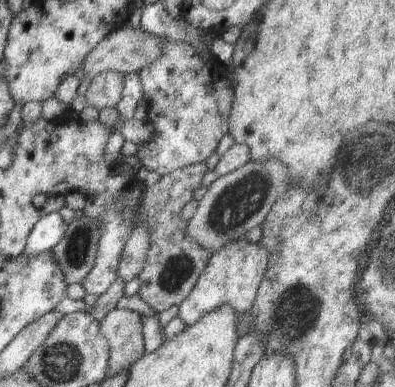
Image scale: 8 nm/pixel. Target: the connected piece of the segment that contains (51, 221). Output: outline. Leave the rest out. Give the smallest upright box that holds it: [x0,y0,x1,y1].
[25,211,68,257]

